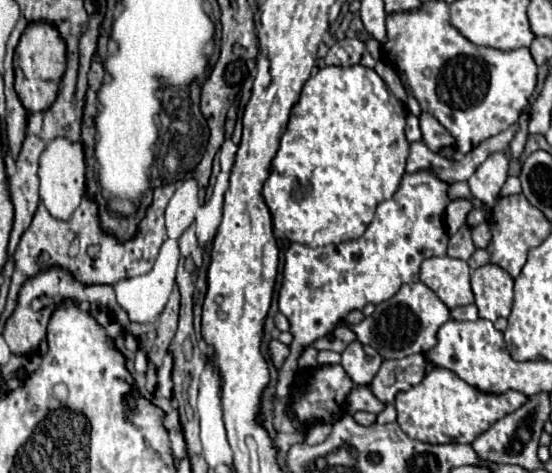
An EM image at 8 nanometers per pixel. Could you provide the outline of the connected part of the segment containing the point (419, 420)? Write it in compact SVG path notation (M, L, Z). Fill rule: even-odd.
M433 368L421 384L397 394L395 410L397 424L413 440L429 444L449 444L461 440L463 444L467 444L489 430L493 422L523 406L525 400L527 396L521 396L521 392L507 392L505 396L485 396L483 392L477 392L477 388L469 388L469 384L465 384L455 372Z

